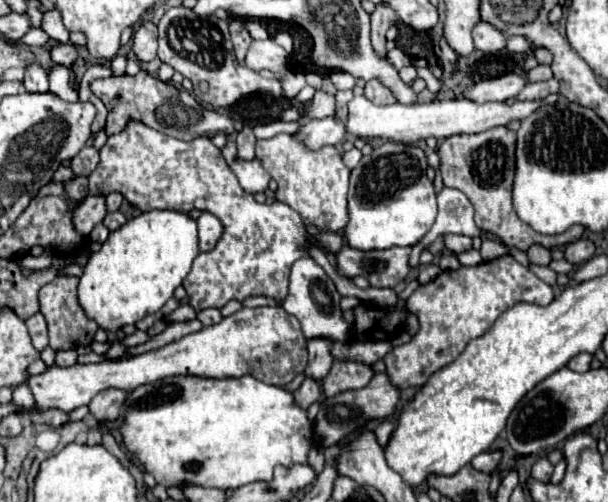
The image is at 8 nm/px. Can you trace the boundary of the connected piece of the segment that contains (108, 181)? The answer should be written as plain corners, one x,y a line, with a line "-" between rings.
129,122
129,126
121,134
107,138
107,144
99,150
99,154
101,154
101,160
89,176
89,194
107,196
111,192
119,192
133,208
141,212
149,212
149,210
185,212
185,210
195,208
195,210
211,212
221,220
223,234
217,246
209,252
197,254
197,258
193,260
191,272
183,280
183,288
195,312
201,312
205,308
221,310
229,300
243,302
249,296
269,296
269,298
275,298
277,302
283,302
283,298
287,296
287,286
289,286
289,268
293,266
295,260
309,256
311,238
317,240
317,248
331,254
337,254
343,248
343,238
337,232
319,232
317,236
311,236
301,216
295,210
291,210
287,204
255,202
255,198
239,186
239,180
231,172
225,158
221,156
221,150
207,136
199,136
185,142
185,140
165,136
141,122

